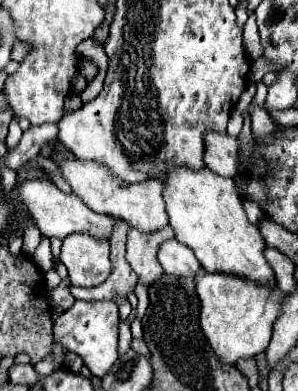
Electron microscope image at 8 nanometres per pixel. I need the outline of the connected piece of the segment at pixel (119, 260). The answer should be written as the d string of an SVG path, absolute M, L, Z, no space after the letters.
M119 221L119 229L115 229L115 237L109 241L111 243L111 261L113 261L113 273L111 277L103 283L97 285L95 289L83 289L77 285L69 285L69 291L75 299L83 301L99 301L99 299L125 299L127 293L131 293L137 285L135 273L131 273L131 267L127 267L125 261L125 235L131 227L125 221Z

